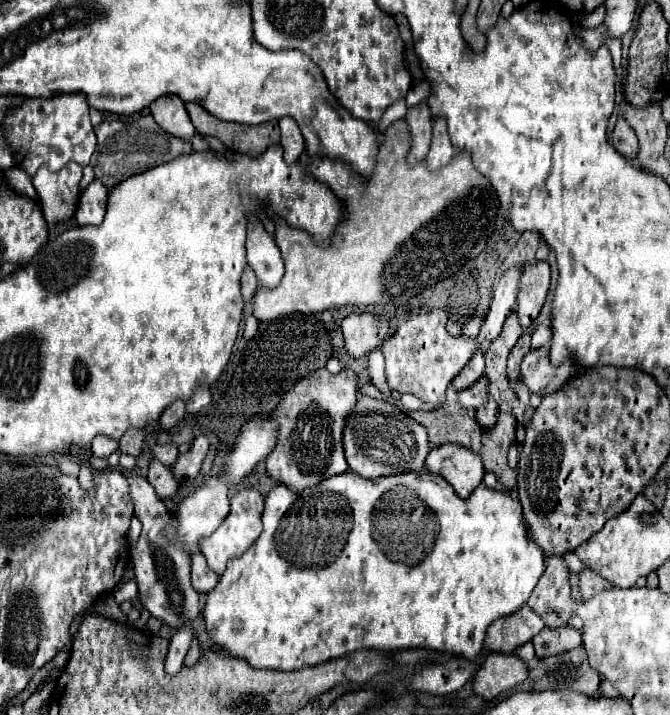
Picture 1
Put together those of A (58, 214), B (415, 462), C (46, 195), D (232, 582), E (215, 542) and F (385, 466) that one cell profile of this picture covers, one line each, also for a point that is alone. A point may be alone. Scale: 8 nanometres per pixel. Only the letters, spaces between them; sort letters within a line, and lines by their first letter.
A C
B F
D
E

